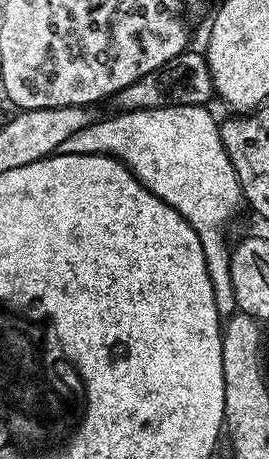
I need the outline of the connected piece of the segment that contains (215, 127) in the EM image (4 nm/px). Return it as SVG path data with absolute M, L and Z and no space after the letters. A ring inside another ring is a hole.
M205 105L198 106L166 106L158 110L134 110L133 112L117 111L117 116L108 116L105 120L93 119L86 130L78 130L66 142L62 142L59 151L66 154L106 154L123 164L133 172L166 206L178 210L190 226L194 226L194 234L198 234L198 242L202 242L202 250L206 254L206 270L210 274L210 286L214 286L214 306L218 306L221 317L227 318L237 311L234 298L234 278L230 278L230 243L224 237L224 231L232 220L232 215L245 203L244 192L236 177L234 166L222 146L220 124L208 113Z

